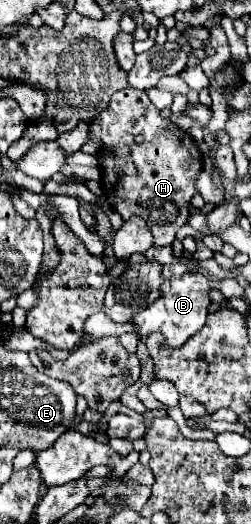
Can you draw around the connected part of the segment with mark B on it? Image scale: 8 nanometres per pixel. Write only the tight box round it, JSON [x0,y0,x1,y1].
[132,271,212,347]

